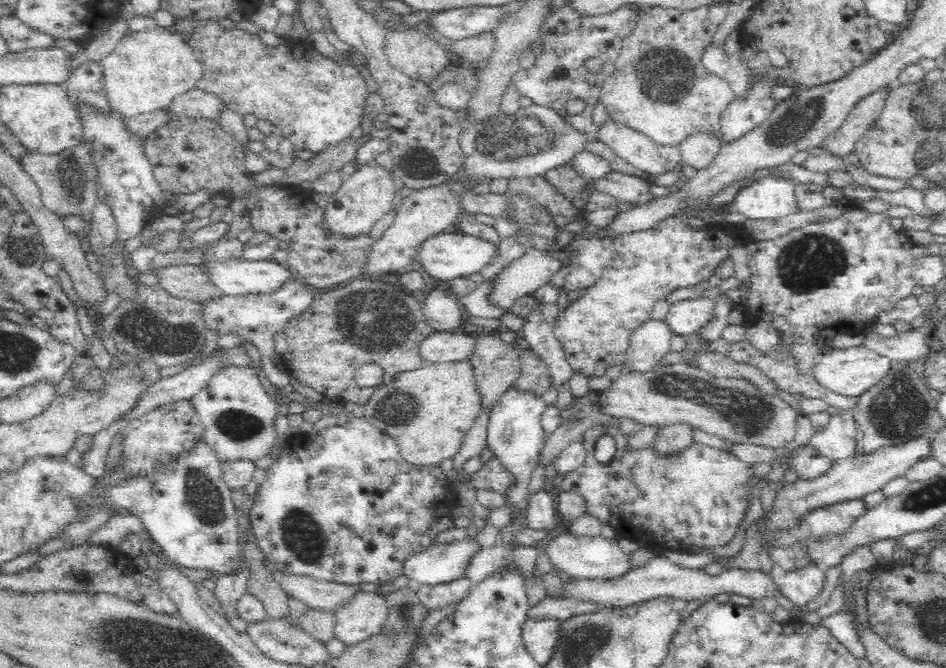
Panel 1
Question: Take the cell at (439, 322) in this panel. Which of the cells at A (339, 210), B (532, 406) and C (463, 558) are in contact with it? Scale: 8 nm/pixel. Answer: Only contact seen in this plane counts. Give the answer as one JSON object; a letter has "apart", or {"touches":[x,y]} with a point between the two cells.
{"A":"apart","B":"apart","C":"apart"}

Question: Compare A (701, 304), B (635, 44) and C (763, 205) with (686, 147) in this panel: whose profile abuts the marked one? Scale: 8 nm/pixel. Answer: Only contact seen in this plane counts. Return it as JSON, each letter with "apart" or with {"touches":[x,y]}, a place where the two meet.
{"A":"apart","B":{"touches":[699,130]},"C":"apart"}

